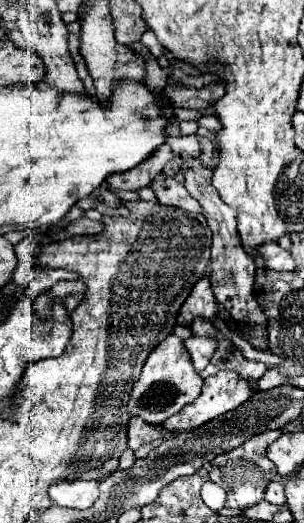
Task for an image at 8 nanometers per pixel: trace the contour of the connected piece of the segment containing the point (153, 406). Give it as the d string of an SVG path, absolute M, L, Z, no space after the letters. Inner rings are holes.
M171 333L161 345L157 345L149 353L145 367L141 371L141 377L135 383L135 389L131 393L131 401L127 405L129 413L145 419L147 423L163 423L173 413L181 411L185 405L195 401L201 393L201 385L203 385L203 379L193 369L191 357L183 345L183 339Z

